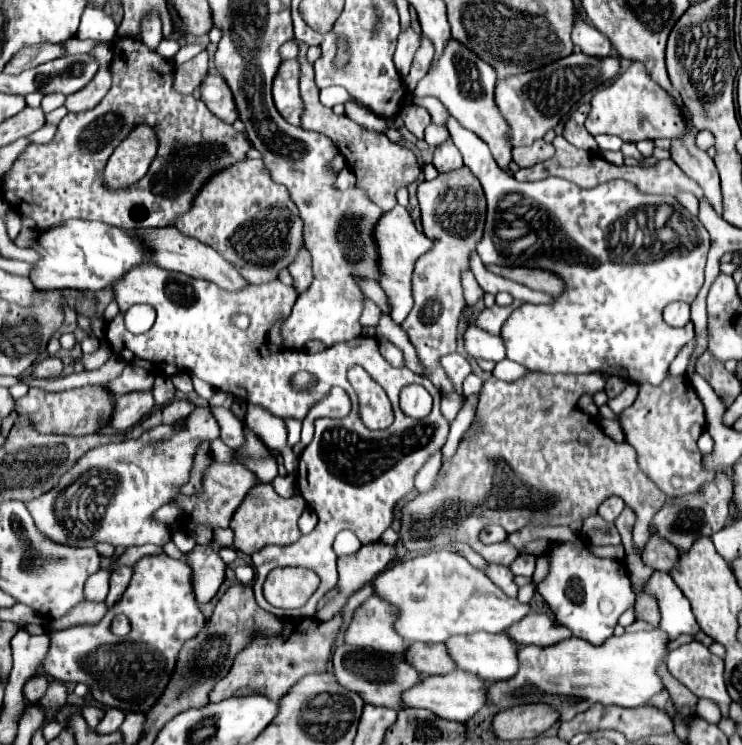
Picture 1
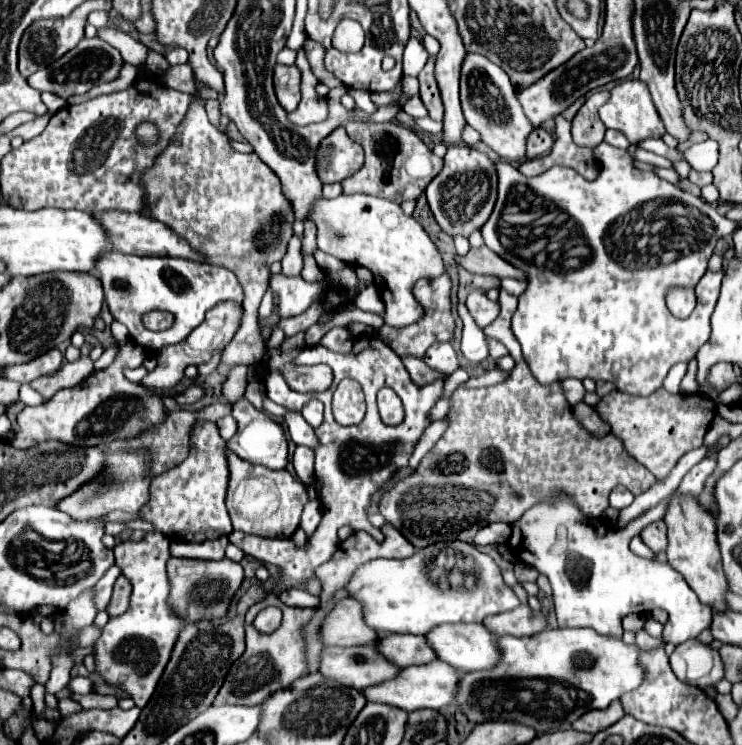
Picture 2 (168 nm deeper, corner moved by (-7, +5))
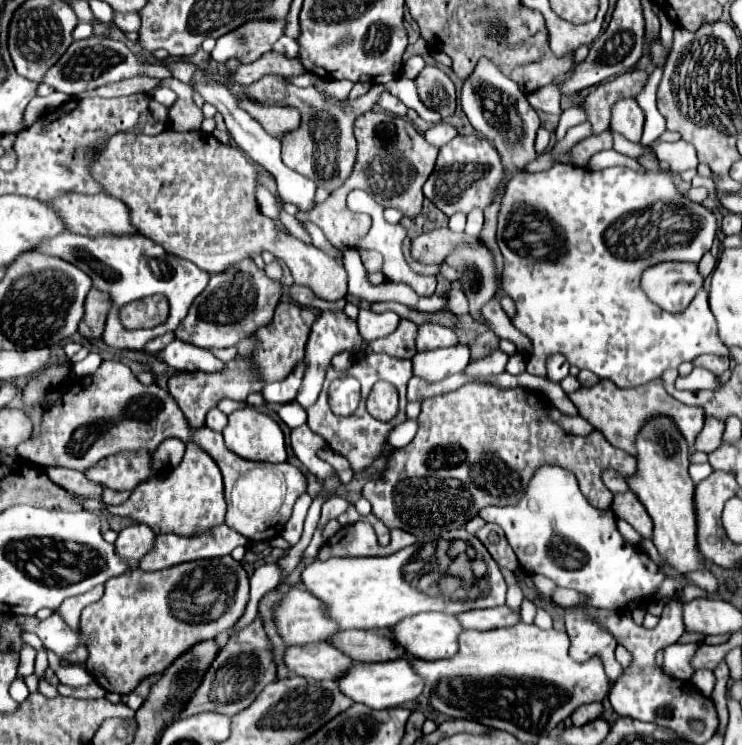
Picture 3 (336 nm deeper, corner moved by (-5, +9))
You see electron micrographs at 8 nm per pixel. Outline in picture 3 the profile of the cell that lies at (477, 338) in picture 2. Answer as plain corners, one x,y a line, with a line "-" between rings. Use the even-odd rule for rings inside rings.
465,344
455,348
425,350
425,352
417,352
411,362
415,376
419,376
429,384
435,384
447,376
461,372
471,362
471,350

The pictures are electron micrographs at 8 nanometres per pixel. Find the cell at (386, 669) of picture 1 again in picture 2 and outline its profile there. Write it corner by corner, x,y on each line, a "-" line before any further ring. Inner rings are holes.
327,646
321,656
319,672
335,678
343,686
365,690
367,686
377,686
377,682
397,678
401,668
389,662
377,646

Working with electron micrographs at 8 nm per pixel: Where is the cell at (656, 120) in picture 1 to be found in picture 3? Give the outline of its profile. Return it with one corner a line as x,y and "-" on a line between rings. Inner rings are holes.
623,98
613,106
613,116
611,116
611,128
623,134
631,142
641,140
643,132
643,110
639,108
637,100
633,98

